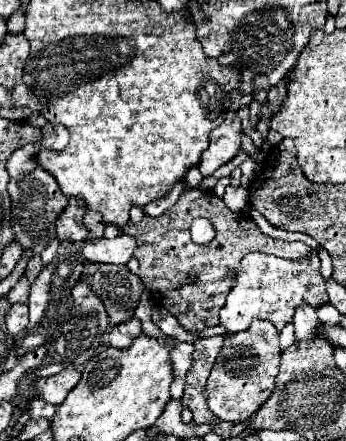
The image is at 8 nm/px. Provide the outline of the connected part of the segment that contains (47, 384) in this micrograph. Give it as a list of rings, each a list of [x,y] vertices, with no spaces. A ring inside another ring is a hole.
[[[63,369],[57,375],[35,379],[33,385],[37,391],[37,399],[41,399],[45,403],[61,405],[63,399],[67,397],[67,393],[79,383],[79,377],[81,377],[81,373],[77,369]]]

